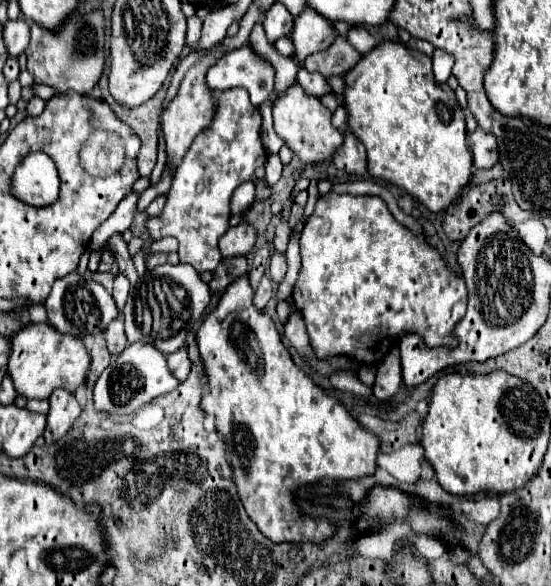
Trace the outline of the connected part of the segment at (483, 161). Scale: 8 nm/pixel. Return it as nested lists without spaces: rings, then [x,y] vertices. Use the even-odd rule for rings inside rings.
[[[477,126],[469,134],[469,144],[471,144],[471,152],[473,152],[473,162],[477,168],[495,166],[495,162],[499,160],[495,136],[491,136],[489,132],[481,132],[481,128]]]

